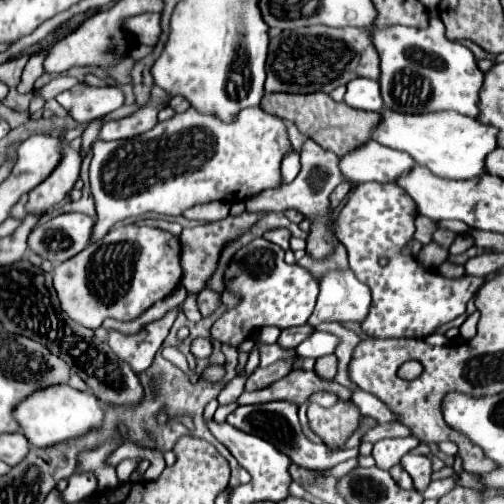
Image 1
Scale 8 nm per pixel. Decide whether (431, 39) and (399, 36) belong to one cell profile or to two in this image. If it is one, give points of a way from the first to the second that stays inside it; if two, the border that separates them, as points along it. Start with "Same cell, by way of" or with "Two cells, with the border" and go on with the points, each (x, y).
Same cell, by way of (415, 38)

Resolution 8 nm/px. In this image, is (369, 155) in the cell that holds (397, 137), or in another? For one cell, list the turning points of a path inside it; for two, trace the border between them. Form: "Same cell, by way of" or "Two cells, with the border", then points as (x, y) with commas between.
Two cells, with the border (373, 140), (378, 141), (381, 145), (391, 147), (391, 149), (398, 149), (411, 155), (417, 161), (418, 166)

